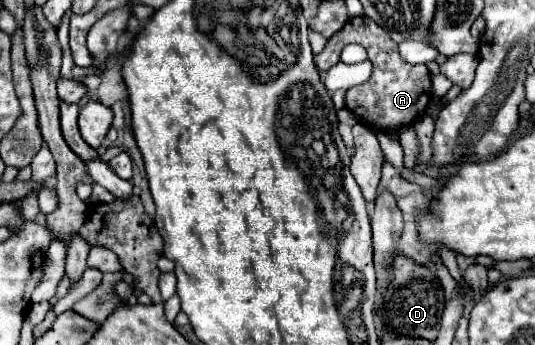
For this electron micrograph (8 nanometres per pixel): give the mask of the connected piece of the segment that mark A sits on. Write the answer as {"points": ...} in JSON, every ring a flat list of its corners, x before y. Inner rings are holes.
{"points":[[368,17,350,19,344,25,342,31,338,31,332,39,328,39,324,51,314,57,316,65,320,69,330,69,332,65,336,65,340,61,342,49,348,43,358,43,368,51,368,59,372,61,374,71,372,71,372,77,366,83,346,91,346,107,356,115,356,119,364,127,370,127,370,129,376,129,376,131,400,133,402,129,414,125,424,115,424,111,428,109,428,103,434,97,430,73,428,73,426,65,406,63,398,53,396,41,392,41,388,37,388,33,384,33,384,29,380,29]]}

